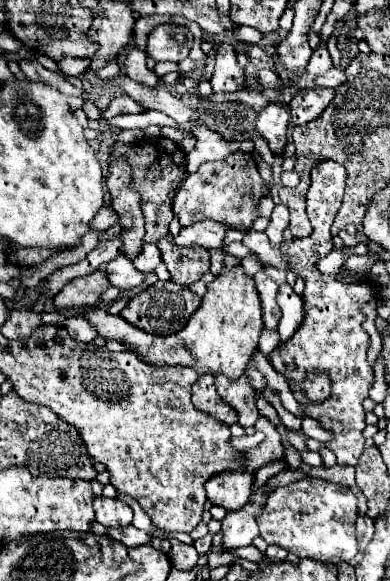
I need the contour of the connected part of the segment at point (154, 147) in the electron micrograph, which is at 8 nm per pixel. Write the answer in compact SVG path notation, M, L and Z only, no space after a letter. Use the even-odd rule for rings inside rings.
M142 138L132 144L114 142L110 158L126 158L132 168L132 188L140 194L140 206L146 220L144 242L156 244L168 234L168 224L174 218L172 212L172 192L186 178L186 154L184 150L168 138Z

